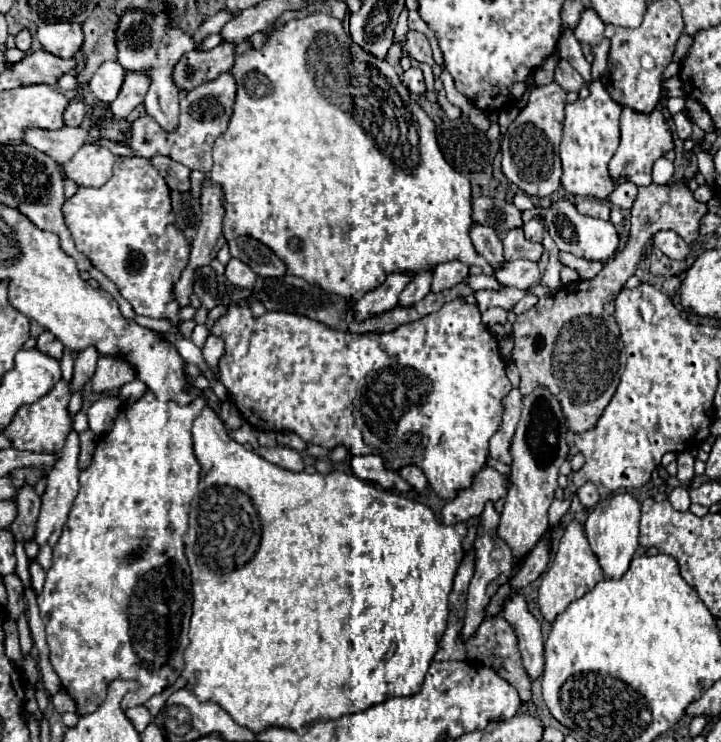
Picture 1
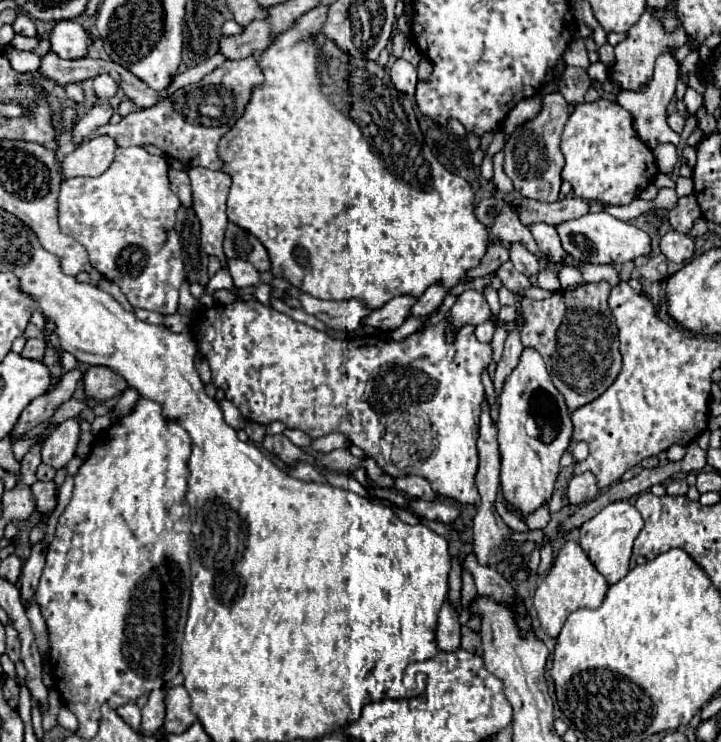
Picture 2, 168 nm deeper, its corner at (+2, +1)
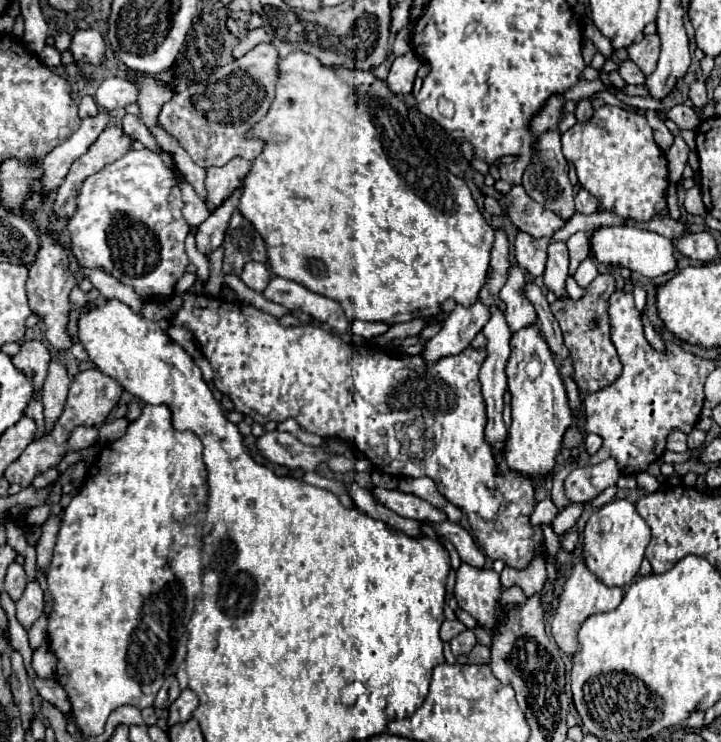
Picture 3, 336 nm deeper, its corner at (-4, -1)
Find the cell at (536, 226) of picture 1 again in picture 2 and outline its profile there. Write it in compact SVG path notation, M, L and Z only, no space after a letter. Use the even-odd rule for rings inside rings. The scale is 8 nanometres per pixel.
M536 223L536 225L530 227L530 231L532 231L540 251L544 251L544 257L554 259L554 261L546 261L546 265L548 267L558 267L564 261L566 251L560 245L560 237L556 235L556 229L552 225L546 225L546 223Z

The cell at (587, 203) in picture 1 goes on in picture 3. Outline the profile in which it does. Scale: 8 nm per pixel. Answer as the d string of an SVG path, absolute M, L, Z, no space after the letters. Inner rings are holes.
M514 185L506 195L506 213L520 231L530 233L532 237L552 237L566 225L560 215L530 199L522 185Z

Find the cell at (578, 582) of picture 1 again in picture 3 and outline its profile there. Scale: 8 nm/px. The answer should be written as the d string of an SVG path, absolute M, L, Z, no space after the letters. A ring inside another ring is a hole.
M582 561L580 563L574 563L574 567L570 571L570 577L566 579L566 583L562 587L560 601L558 601L558 607L556 607L554 617L552 617L552 637L558 643L558 647L564 653L574 655L578 651L576 633L578 633L582 621L590 613L602 613L602 611L616 609L620 605L620 601L622 601L622 593L624 591L620 587L608 587L608 585L604 585Z

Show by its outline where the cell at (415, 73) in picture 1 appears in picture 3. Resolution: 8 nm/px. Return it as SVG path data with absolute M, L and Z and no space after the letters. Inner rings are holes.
M408 51L402 57L396 57L388 75L390 89L394 93L410 93L418 67L420 67L420 61L416 59L414 51Z

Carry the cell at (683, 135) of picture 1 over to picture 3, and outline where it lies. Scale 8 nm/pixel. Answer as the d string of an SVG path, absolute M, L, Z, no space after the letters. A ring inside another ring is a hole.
M676 105L668 111L668 117L680 127L680 129L696 129L700 119L696 117L696 113L692 111L692 107L686 105Z

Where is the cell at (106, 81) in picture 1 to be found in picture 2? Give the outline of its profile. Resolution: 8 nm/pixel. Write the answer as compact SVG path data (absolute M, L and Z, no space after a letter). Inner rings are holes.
M104 73L104 75L98 75L98 77L94 79L94 91L96 91L98 99L108 101L108 99L112 99L112 97L116 95L118 85L116 85L116 81L114 81L110 75Z

